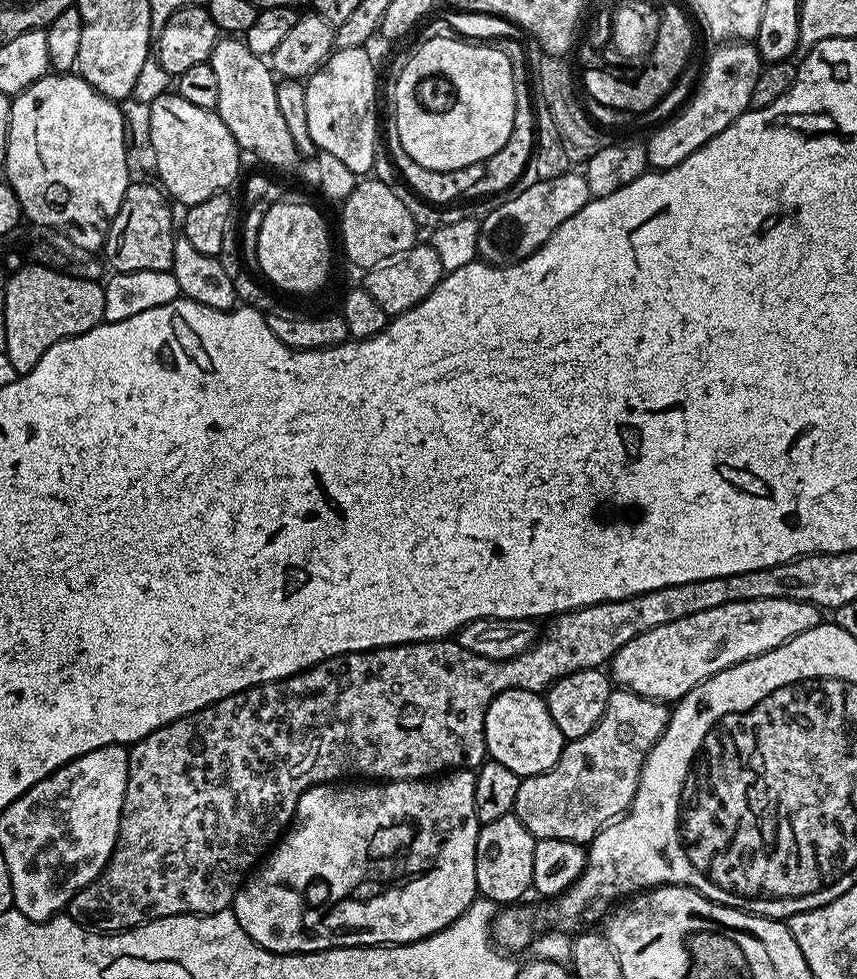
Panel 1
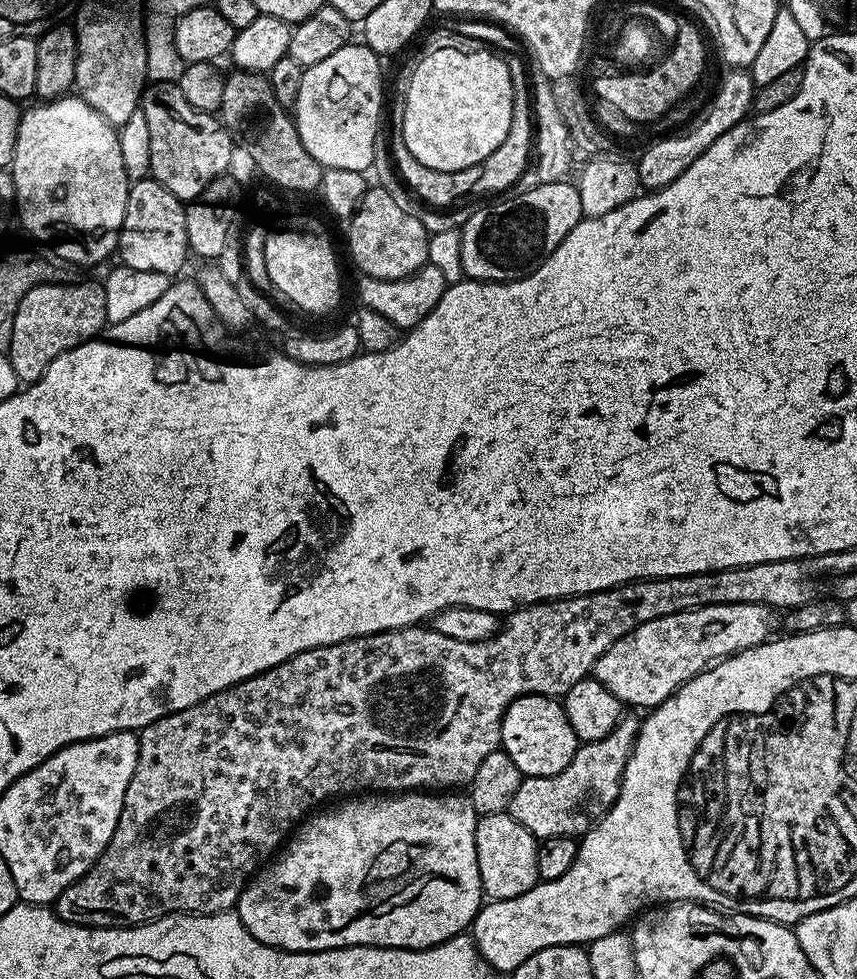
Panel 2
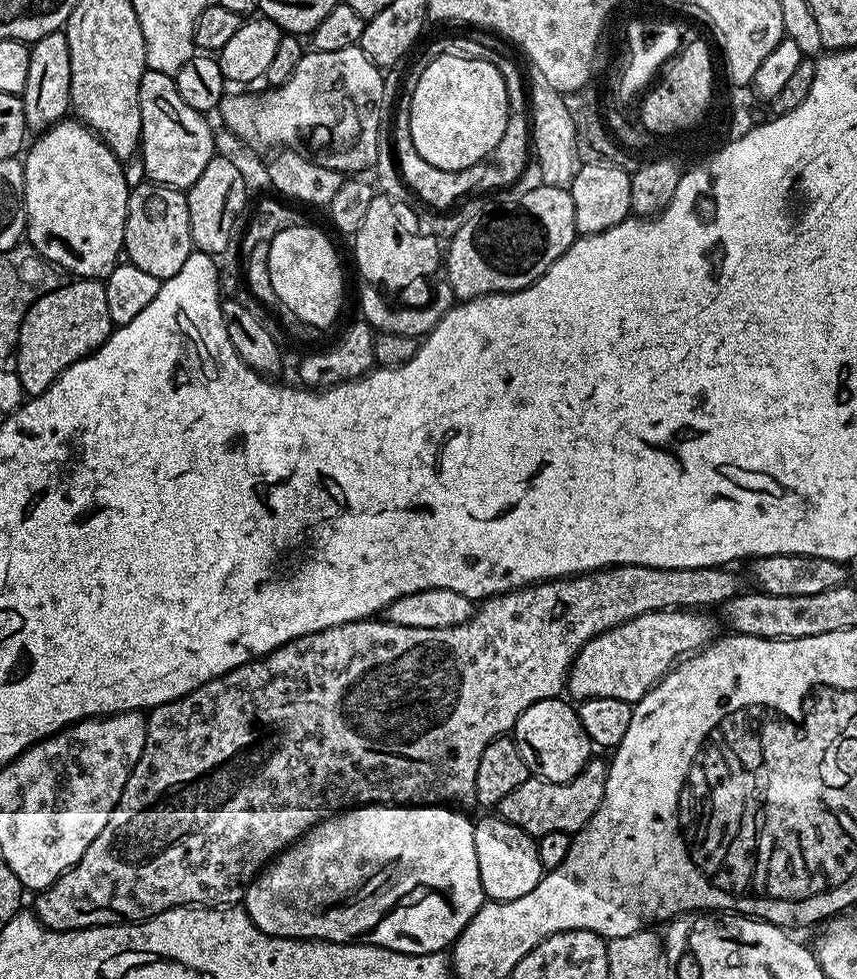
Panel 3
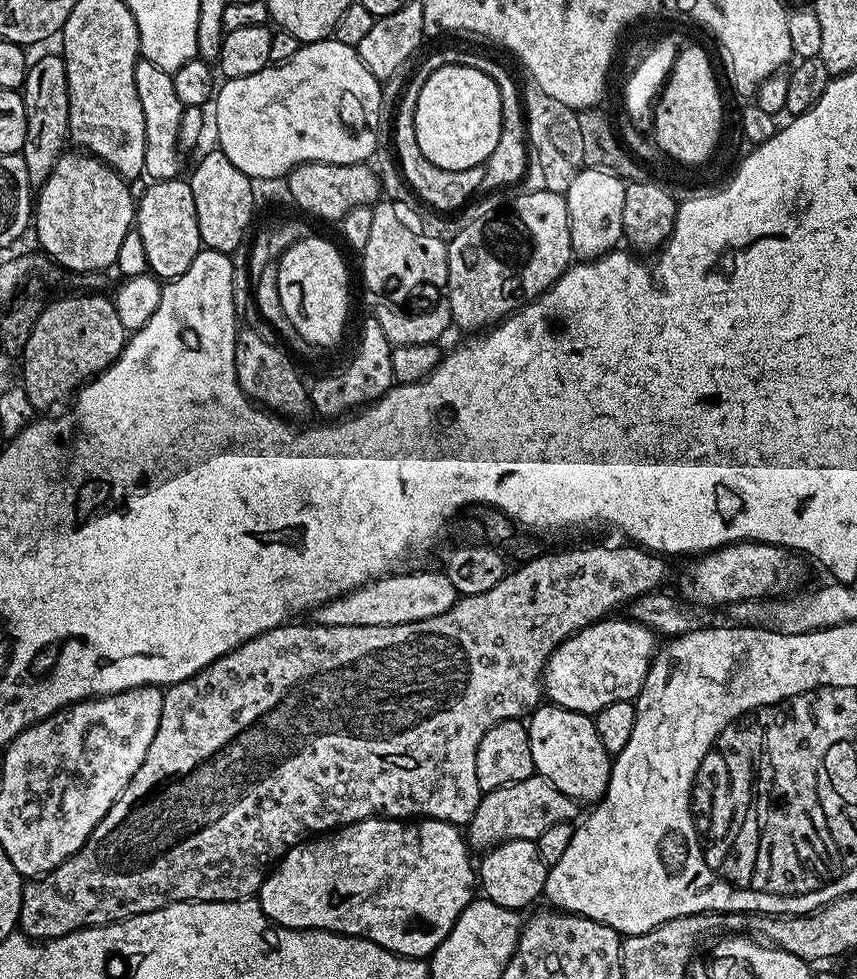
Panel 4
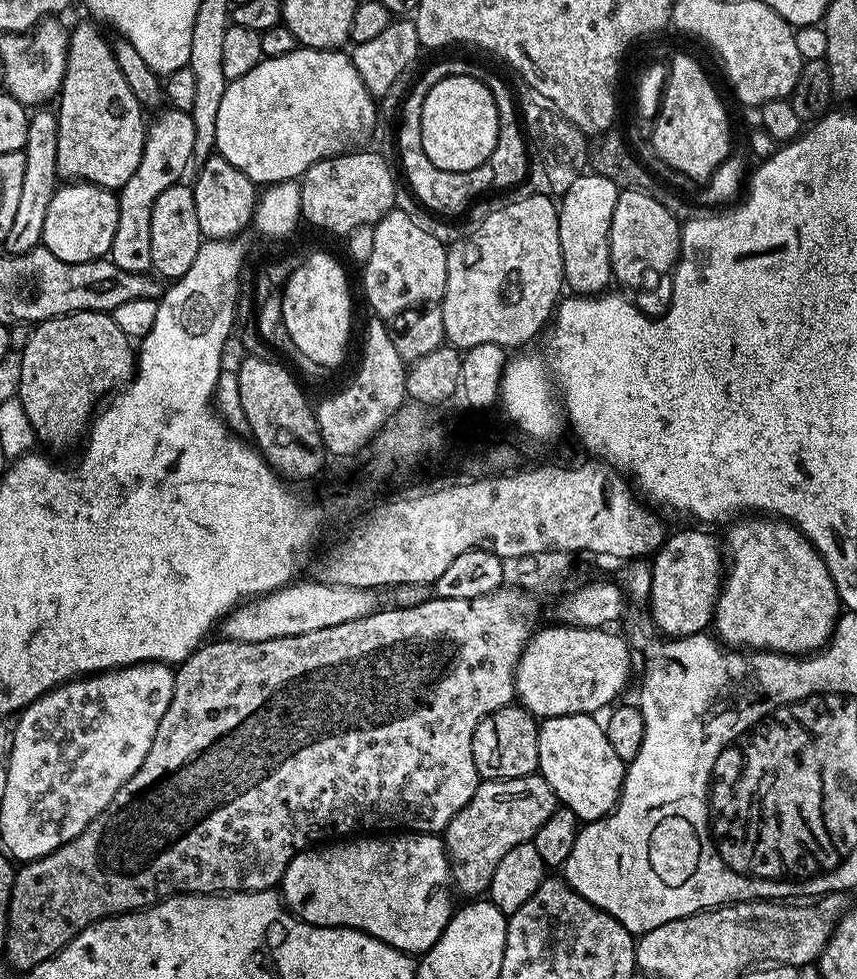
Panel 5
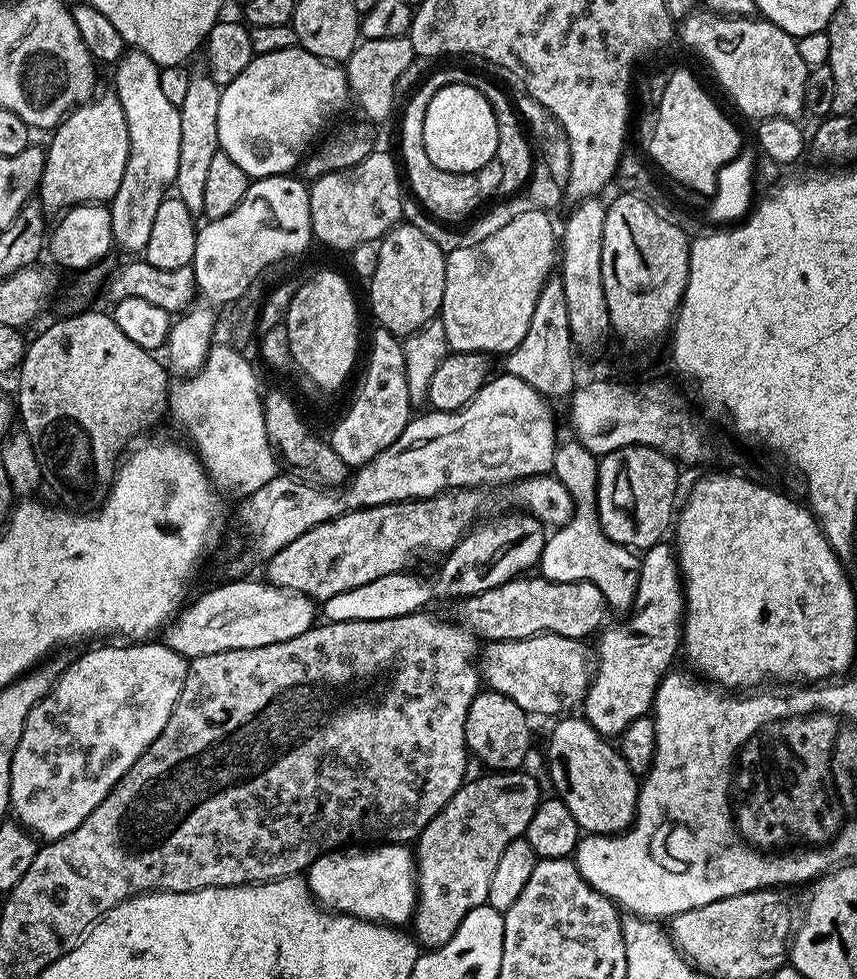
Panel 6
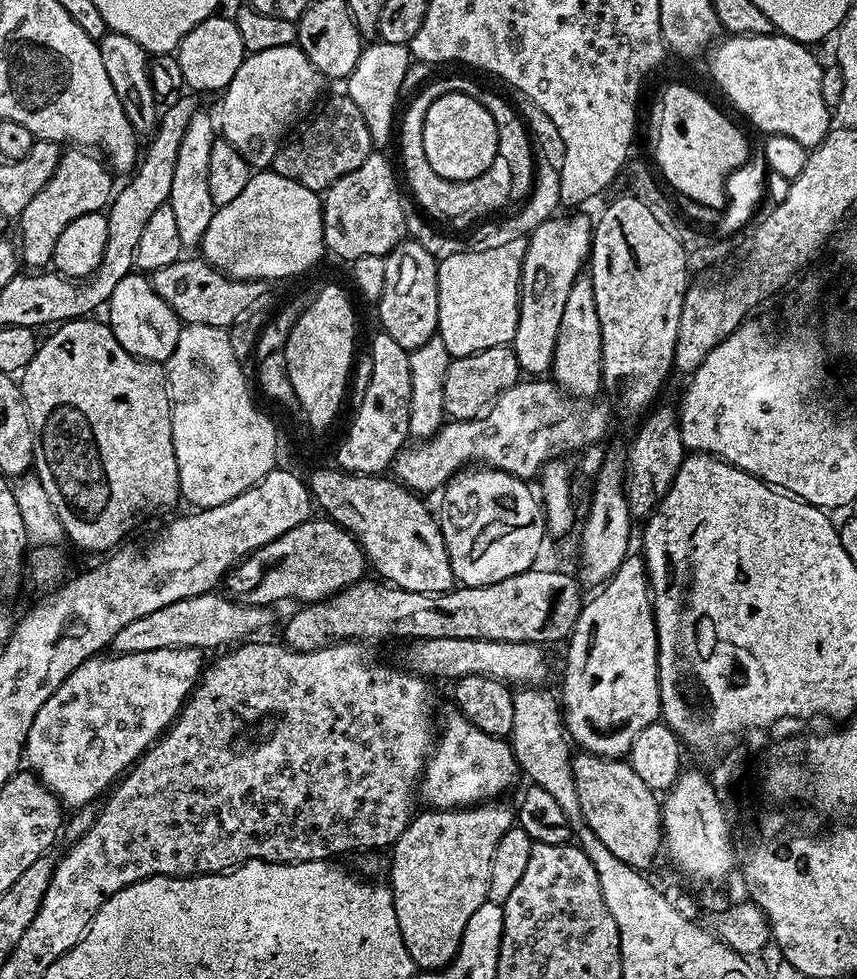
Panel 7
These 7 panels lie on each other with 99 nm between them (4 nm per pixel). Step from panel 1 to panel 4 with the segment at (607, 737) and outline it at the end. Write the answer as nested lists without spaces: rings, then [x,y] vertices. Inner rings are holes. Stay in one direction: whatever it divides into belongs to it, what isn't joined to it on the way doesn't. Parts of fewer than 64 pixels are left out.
[[[534,774],[525,780],[483,793],[471,822],[466,825],[466,840],[473,849],[479,850],[495,848],[503,840],[536,841],[542,834],[546,834],[546,830],[550,830],[550,826],[575,821],[576,808],[577,801],[562,794],[543,776]]]

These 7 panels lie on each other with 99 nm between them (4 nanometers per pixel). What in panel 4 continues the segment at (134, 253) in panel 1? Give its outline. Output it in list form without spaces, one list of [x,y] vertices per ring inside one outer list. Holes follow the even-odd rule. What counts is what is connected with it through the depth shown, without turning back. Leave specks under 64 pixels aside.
[[[187,179],[157,180],[149,183],[145,193],[136,200],[134,230],[142,238],[146,250],[148,272],[167,282],[176,280],[202,251],[198,234],[198,214],[194,210],[194,190]]]

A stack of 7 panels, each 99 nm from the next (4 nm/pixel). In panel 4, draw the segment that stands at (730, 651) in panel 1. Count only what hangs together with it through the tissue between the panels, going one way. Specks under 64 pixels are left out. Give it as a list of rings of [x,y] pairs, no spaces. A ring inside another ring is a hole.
[[[605,618],[599,620],[597,624],[578,630],[573,636],[566,638],[566,642],[559,644],[554,654],[550,654],[548,665],[544,668],[542,692],[551,703],[566,710],[595,714],[606,706],[610,706],[610,702],[635,701],[639,696],[646,682],[648,668],[654,663],[654,657],[658,651],[658,640],[652,629],[645,624],[638,624],[631,618],[616,619]]]

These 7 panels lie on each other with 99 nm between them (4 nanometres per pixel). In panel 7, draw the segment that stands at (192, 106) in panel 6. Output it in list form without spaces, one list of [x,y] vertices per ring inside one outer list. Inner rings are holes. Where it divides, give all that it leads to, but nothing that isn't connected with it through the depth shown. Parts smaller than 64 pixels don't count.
[[[198,110],[194,118],[190,118],[190,126],[186,126],[186,134],[182,134],[182,146],[178,146],[178,162],[174,162],[174,183],[170,185],[167,204],[174,210],[174,219],[178,225],[180,243],[185,249],[192,248],[203,241],[206,226],[210,226],[210,218],[214,205],[210,198],[210,149],[218,139],[218,128],[204,110]]]

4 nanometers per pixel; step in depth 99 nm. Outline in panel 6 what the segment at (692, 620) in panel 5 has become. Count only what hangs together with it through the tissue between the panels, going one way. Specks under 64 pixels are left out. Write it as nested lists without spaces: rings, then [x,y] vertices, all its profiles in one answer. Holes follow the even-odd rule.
[[[668,542],[656,544],[647,549],[639,559],[640,577],[637,580],[636,596],[626,616],[628,621],[625,624],[616,624],[613,628],[605,627],[599,633],[601,636],[596,644],[596,652],[594,648],[594,671],[591,673],[588,690],[584,693],[582,701],[583,719],[605,738],[619,737],[620,733],[626,730],[626,726],[634,722],[634,718],[649,715],[660,679],[668,675],[673,667],[672,659],[678,656],[678,649],[682,644],[682,581],[673,545]]]

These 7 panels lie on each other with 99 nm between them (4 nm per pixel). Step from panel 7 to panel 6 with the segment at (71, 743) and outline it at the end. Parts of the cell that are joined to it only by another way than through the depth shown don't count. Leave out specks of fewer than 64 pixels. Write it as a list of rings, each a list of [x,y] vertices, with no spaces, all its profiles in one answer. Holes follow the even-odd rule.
[[[128,642],[125,643],[125,648],[92,648],[89,652],[82,653],[73,664],[62,668],[52,682],[52,689],[39,700],[34,706],[34,710],[30,710],[30,714],[26,718],[25,729],[22,730],[21,741],[18,742],[17,749],[13,752],[13,762],[10,766],[10,812],[19,823],[39,837],[41,841],[57,840],[70,834],[78,826],[82,826],[82,822],[86,822],[88,815],[116,787],[117,782],[126,774],[126,770],[130,770],[130,766],[134,766],[134,762],[138,762],[138,758],[148,749],[150,742],[154,742],[154,738],[158,738],[158,734],[162,734],[162,726],[166,726],[166,722],[170,722],[170,714],[174,710],[174,706],[178,702],[178,694],[182,694],[182,686],[186,682],[188,660],[182,654],[170,650],[162,642],[152,643]]]

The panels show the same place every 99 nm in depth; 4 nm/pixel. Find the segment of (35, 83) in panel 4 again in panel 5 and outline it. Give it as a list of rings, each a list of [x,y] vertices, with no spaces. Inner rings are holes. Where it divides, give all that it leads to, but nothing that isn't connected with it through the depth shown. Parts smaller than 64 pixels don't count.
[[[40,106],[28,117],[26,142],[23,146],[26,170],[22,174],[22,191],[18,201],[18,210],[14,213],[14,226],[10,234],[2,241],[7,255],[17,256],[41,247],[46,226],[46,213],[50,211],[50,202],[54,202],[56,189],[62,181],[58,174],[58,118],[48,106]]]

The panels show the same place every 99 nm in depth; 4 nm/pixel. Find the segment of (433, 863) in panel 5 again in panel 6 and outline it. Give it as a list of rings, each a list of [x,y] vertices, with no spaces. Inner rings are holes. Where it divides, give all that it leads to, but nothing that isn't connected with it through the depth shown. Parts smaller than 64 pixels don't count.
[[[376,842],[371,846],[348,846],[343,850],[324,852],[306,870],[308,891],[317,904],[337,914],[357,916],[377,924],[404,926],[416,911],[416,858],[408,844]]]

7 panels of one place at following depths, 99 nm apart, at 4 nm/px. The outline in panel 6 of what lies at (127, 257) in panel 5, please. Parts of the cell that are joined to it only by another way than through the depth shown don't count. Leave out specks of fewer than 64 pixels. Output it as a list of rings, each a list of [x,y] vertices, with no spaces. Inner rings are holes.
[[[137,48],[127,49],[114,69],[112,88],[126,114],[130,153],[121,185],[108,206],[111,234],[113,243],[128,252],[126,254],[140,254],[150,240],[158,206],[176,181],[182,140],[181,114],[177,105],[167,101],[162,91],[161,68],[149,55]]]

